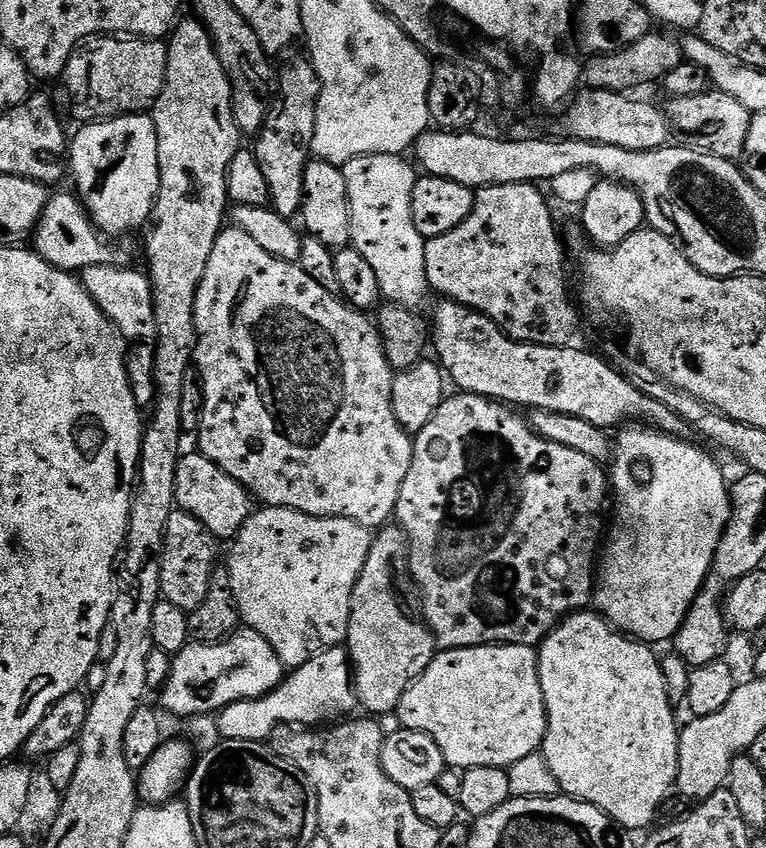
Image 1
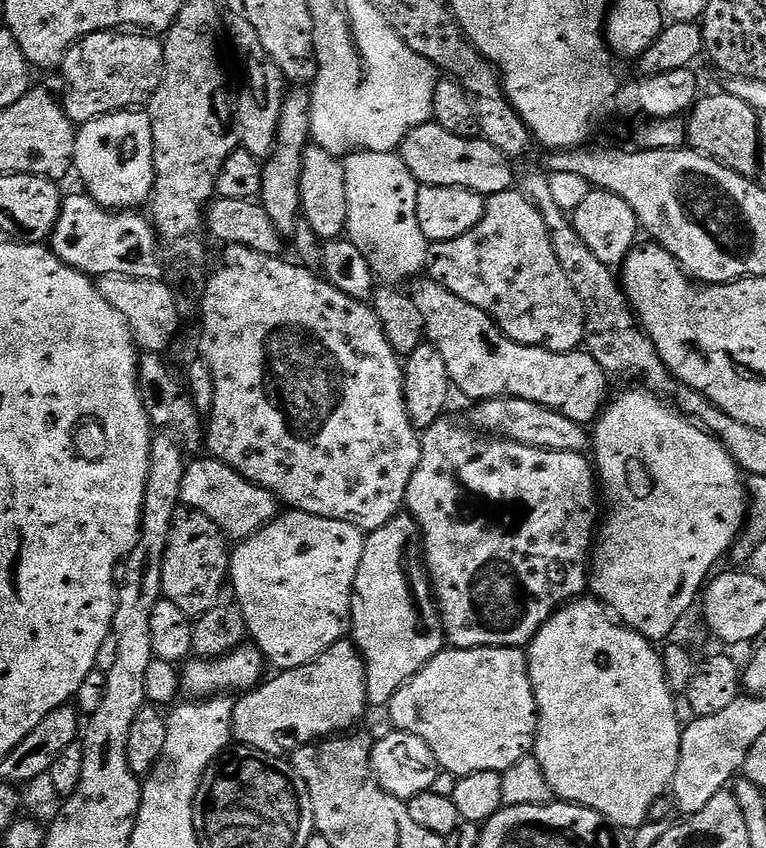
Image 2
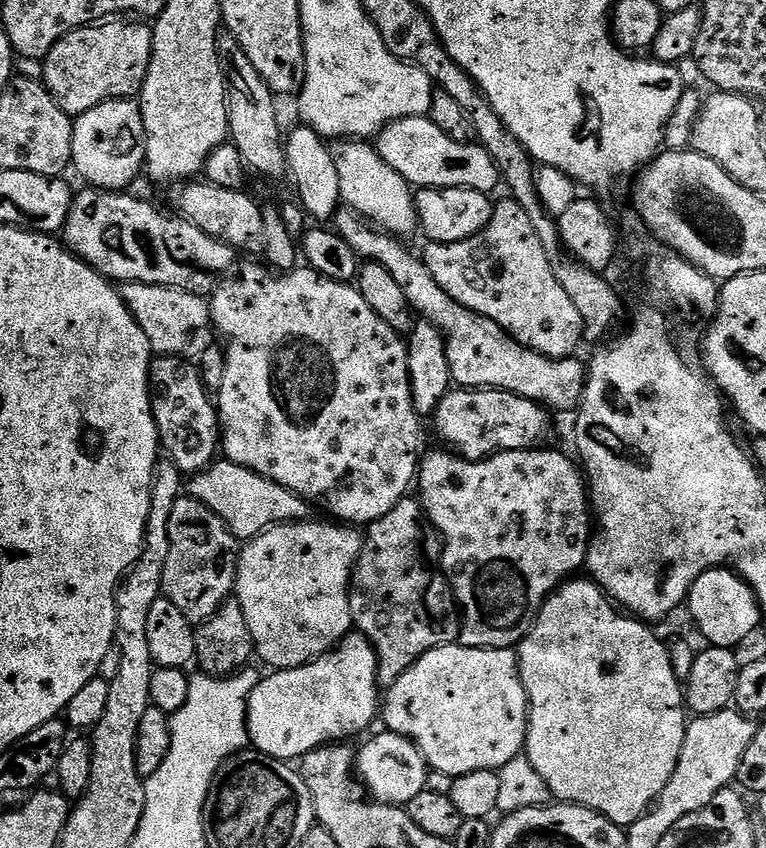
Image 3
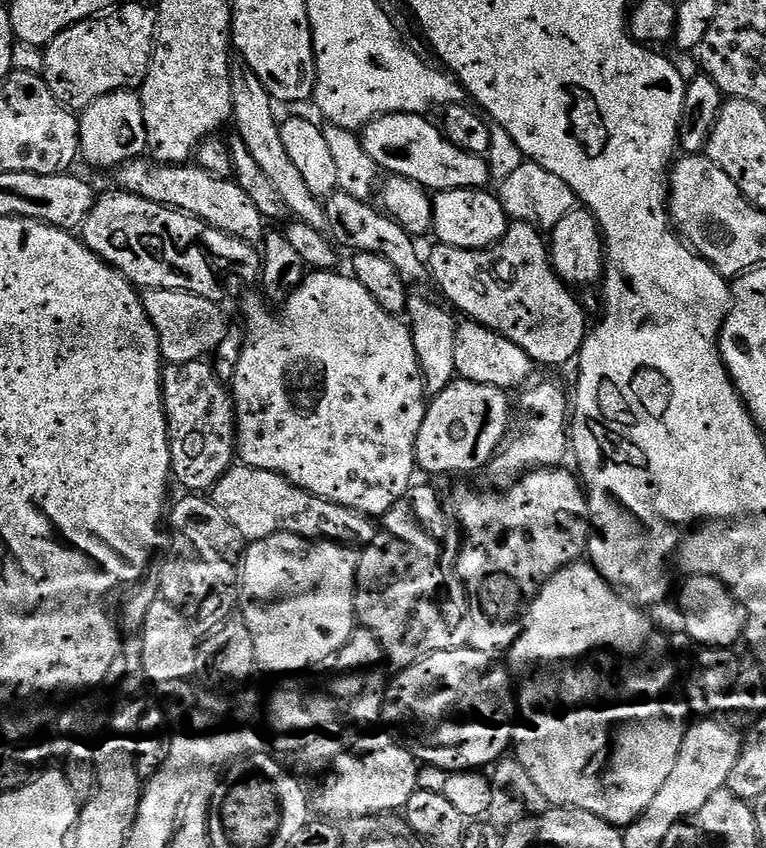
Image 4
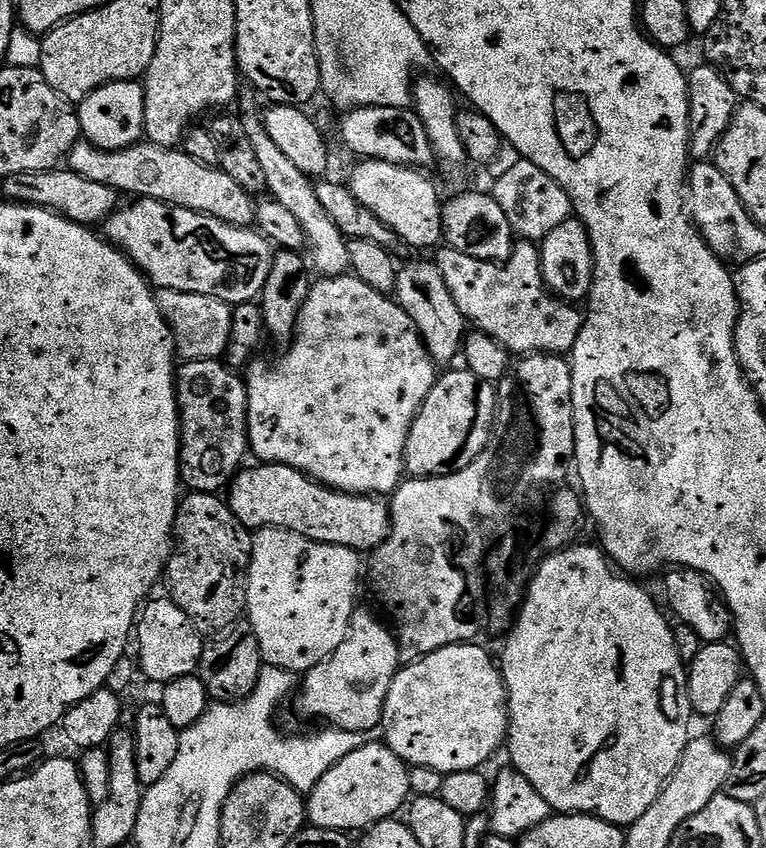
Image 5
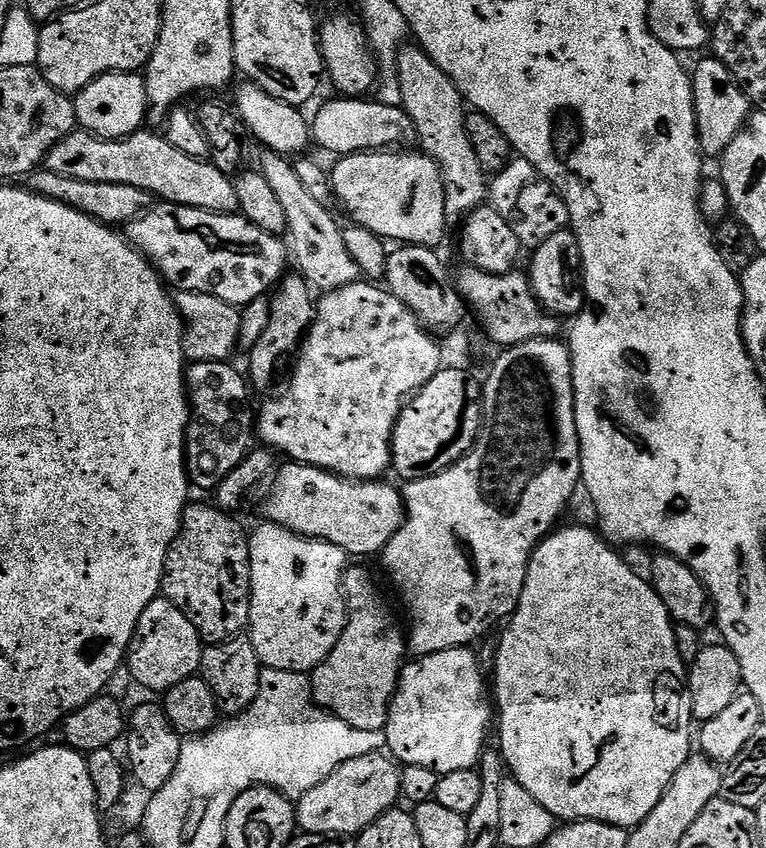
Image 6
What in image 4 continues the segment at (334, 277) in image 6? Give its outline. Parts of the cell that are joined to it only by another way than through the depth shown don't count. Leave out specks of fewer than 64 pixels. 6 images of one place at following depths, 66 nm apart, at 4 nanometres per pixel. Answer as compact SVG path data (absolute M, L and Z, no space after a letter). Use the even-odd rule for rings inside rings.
M236 78L232 81L232 120L234 125L236 124L235 135L240 136L242 142L246 142L251 156L258 161L258 167L270 177L271 184L285 200L286 206L290 206L293 217L301 224L309 224L321 230L327 229L328 223L321 197L310 194L302 173L295 168L290 154L286 154L286 146L282 146L280 124L272 113L274 101L271 94L264 89L260 80L247 79Z

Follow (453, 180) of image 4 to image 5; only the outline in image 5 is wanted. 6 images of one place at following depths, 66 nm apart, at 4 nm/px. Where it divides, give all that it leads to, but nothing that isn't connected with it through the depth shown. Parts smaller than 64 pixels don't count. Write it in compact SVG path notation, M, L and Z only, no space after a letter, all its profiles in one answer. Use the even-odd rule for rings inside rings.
M374 106L373 108L354 108L343 113L344 121L339 121L338 132L344 144L356 155L365 160L381 160L391 164L401 164L407 168L427 169L434 157L430 138L411 107L391 108Z

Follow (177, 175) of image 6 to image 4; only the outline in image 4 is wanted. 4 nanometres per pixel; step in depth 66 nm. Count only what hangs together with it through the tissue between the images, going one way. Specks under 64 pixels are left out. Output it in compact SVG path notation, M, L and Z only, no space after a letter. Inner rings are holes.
M137 158L128 160L115 169L115 187L135 196L146 198L150 202L165 204L167 208L176 208L186 212L189 216L196 216L205 220L210 226L222 230L248 244L263 241L266 231L266 221L254 206L242 186L238 186L235 179L206 174L198 166L187 164L159 164L151 158Z

